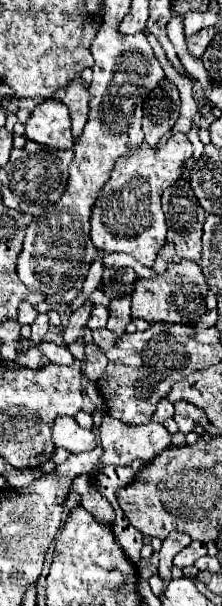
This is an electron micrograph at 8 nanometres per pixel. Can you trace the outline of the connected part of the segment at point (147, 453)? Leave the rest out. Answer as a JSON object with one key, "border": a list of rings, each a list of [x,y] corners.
{"border":[[[105,416],[99,428],[99,444],[103,448],[103,456],[101,456],[99,466],[95,466],[95,470],[89,474],[91,484],[95,484],[95,476],[101,466],[107,466],[107,464],[131,466],[131,462],[137,458],[141,458],[143,462],[151,462],[159,452],[163,452],[171,444],[171,434],[159,422],[149,422],[143,426],[129,426],[129,424],[123,424],[121,420]]]}

